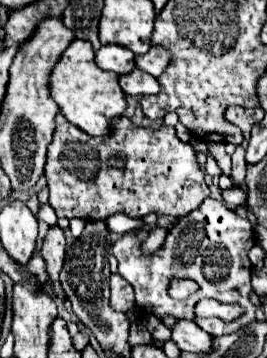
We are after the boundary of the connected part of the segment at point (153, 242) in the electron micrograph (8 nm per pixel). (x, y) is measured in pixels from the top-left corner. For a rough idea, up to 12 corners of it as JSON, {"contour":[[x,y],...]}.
{"contour":[[153,226],[143,252],[153,254],[165,240],[165,226]]}

